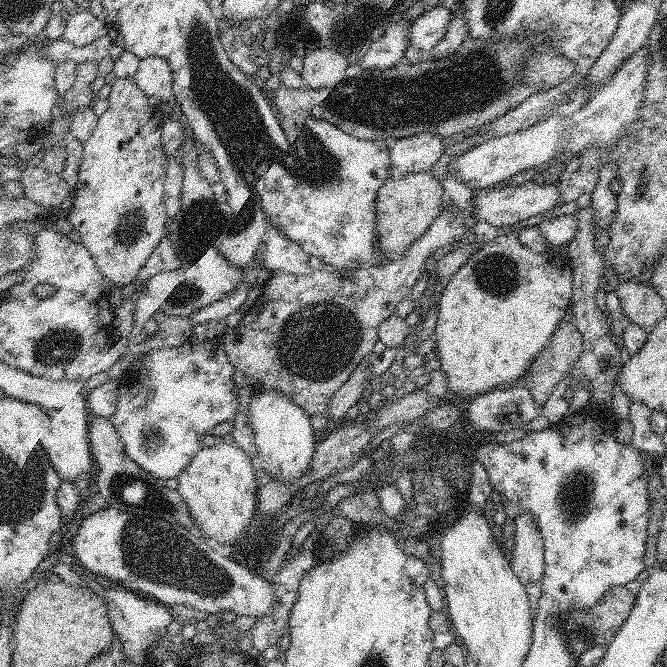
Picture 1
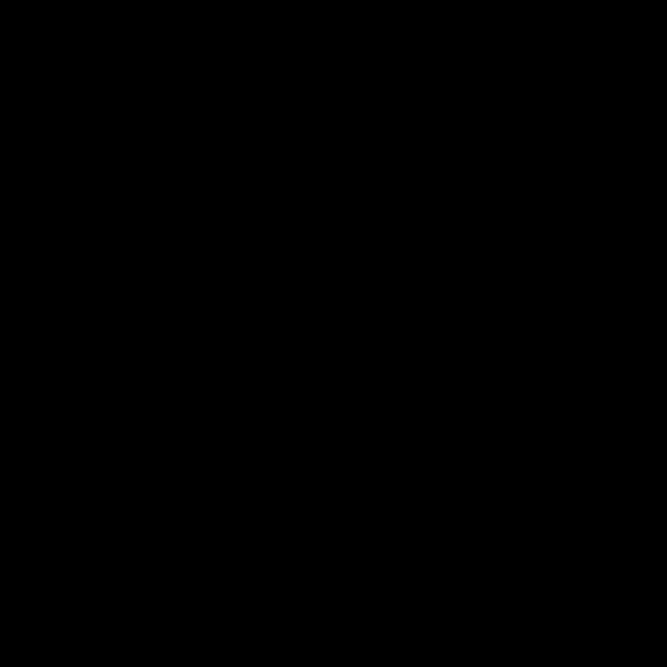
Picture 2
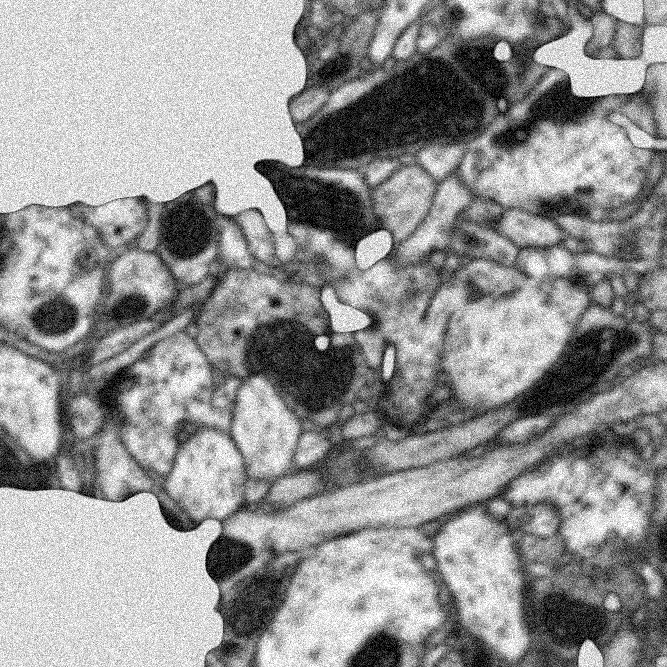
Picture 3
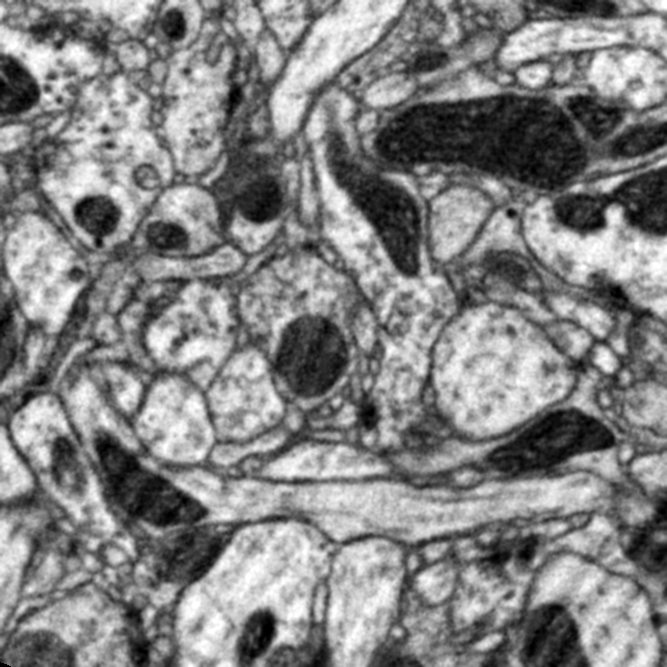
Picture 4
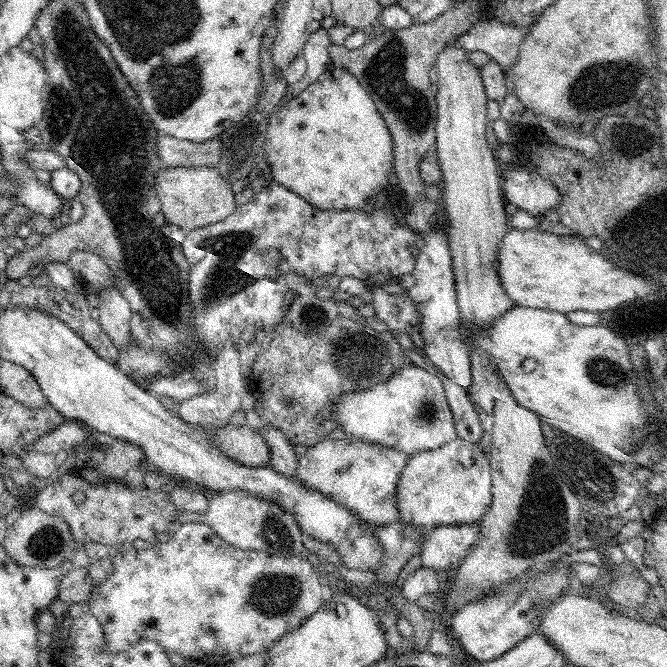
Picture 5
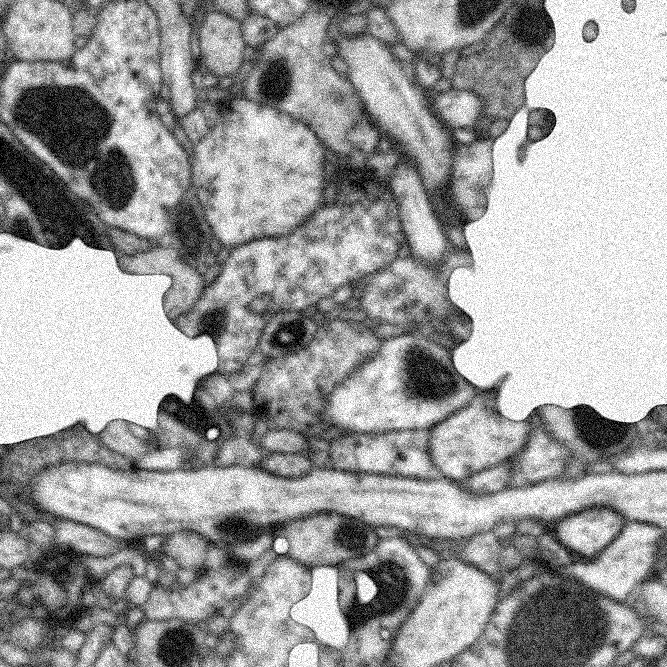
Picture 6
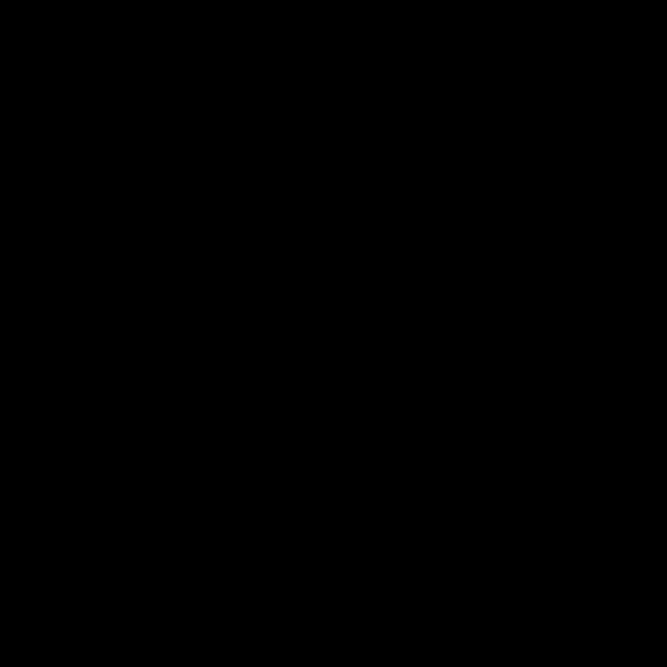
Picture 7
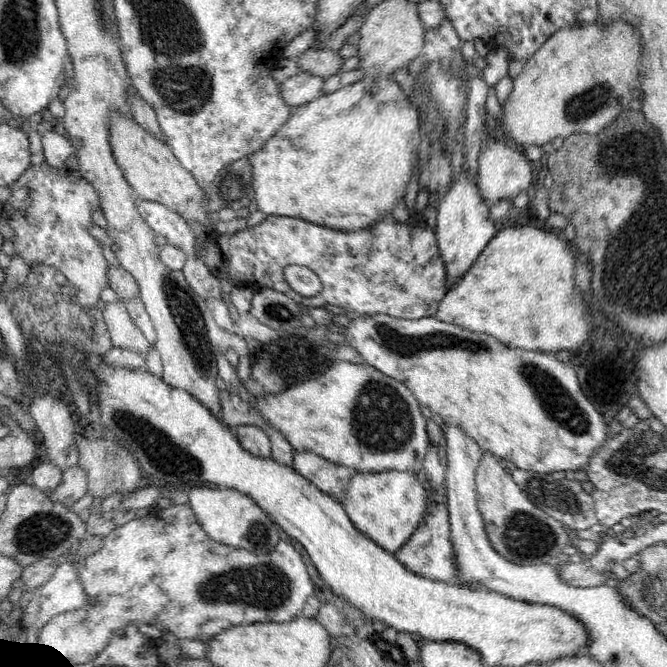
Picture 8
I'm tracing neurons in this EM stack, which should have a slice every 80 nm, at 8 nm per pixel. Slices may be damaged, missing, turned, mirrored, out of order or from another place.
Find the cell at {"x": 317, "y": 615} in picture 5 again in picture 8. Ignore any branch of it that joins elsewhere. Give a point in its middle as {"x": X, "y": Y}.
{"x": 271, "y": 653}

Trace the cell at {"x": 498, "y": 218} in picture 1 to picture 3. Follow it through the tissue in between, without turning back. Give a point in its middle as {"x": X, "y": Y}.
{"x": 528, "y": 231}

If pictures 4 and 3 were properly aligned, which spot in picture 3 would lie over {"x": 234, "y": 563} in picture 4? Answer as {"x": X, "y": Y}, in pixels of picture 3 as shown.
{"x": 308, "y": 590}

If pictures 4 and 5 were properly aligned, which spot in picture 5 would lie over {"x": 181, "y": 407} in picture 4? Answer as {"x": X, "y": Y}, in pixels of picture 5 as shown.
{"x": 437, "y": 479}

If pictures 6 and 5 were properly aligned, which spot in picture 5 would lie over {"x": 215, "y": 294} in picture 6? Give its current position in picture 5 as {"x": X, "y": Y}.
{"x": 235, "y": 225}

